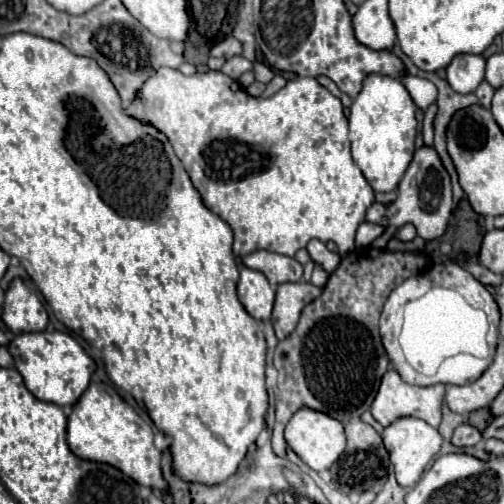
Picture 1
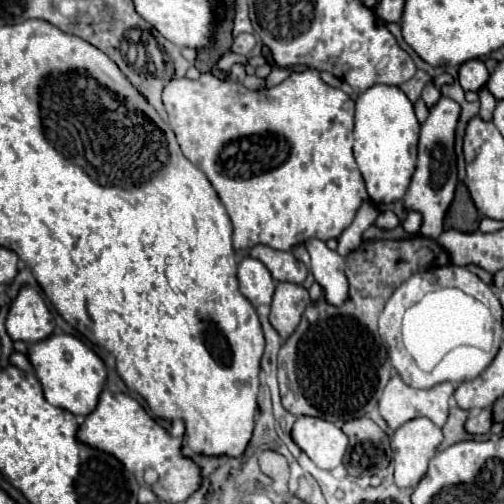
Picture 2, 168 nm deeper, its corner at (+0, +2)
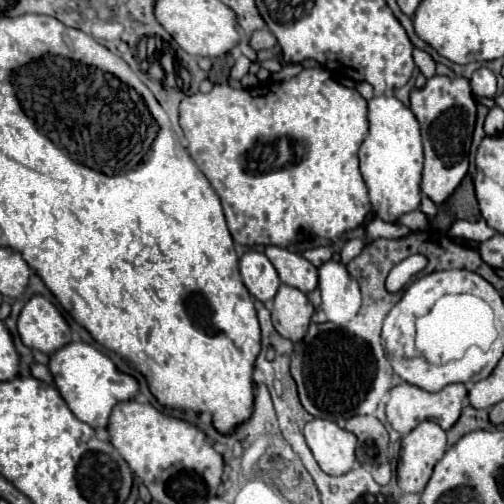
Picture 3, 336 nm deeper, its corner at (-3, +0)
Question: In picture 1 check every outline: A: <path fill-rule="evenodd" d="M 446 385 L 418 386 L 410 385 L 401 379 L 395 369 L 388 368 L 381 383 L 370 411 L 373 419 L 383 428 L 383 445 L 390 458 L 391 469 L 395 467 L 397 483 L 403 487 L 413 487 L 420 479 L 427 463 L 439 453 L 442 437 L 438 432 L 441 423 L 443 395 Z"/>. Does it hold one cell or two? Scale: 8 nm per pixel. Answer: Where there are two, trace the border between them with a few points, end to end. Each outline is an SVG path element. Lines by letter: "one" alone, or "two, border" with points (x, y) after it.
A: two, border (383, 427), (399, 416), (417, 416), (435, 427)

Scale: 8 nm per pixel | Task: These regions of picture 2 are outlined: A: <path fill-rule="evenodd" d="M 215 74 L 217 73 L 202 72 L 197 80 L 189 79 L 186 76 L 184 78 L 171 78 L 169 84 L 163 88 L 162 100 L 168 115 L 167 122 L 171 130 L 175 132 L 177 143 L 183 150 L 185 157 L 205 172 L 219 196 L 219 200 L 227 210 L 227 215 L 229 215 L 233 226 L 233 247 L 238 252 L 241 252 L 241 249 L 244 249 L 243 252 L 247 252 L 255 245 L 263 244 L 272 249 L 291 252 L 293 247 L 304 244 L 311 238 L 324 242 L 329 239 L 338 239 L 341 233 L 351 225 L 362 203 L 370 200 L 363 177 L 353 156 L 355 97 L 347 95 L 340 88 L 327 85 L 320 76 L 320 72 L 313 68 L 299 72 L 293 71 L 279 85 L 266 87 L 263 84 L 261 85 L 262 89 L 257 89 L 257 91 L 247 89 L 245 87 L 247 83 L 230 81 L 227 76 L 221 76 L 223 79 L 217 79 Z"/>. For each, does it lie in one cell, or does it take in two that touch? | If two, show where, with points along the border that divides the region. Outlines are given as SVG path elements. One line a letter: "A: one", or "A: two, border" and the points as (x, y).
A: one

